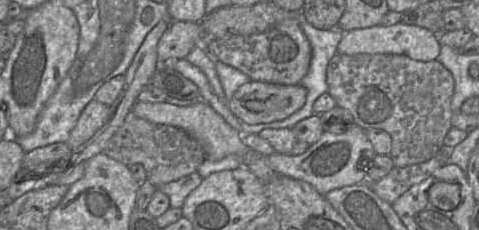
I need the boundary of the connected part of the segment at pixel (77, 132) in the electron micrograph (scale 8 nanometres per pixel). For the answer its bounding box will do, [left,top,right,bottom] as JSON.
[67,100,109,149]

